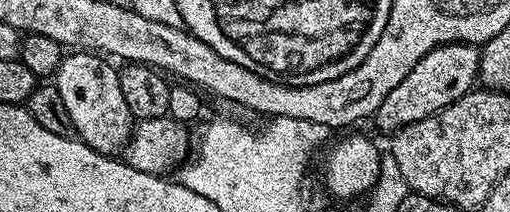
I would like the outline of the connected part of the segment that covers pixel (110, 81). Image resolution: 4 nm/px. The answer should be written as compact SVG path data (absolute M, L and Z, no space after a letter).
M93 51L66 52L57 68L55 84L71 115L74 134L95 151L117 155L129 144L135 128L135 118L123 100L119 72L108 63L104 56Z

